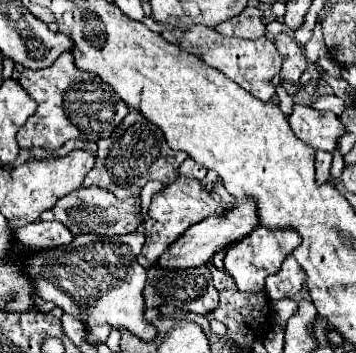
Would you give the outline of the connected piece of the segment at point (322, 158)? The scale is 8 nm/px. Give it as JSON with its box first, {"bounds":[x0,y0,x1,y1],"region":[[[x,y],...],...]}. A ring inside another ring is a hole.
{"bounds":[315,152,331,186],"region":[[[317,152],[315,168],[317,168],[317,184],[319,186],[329,180],[329,166],[331,166],[331,154],[329,152]]]}

